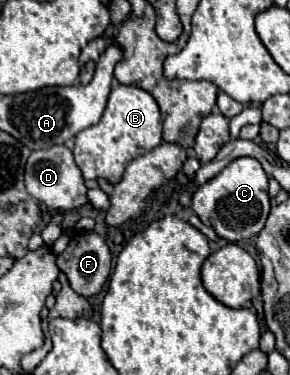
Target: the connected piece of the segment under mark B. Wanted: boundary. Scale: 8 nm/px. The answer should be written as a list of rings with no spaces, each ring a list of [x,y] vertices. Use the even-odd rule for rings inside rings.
[[[119,84],[111,90],[99,124],[89,126],[75,136],[73,156],[85,180],[97,180],[103,176],[111,182],[117,182],[131,160],[151,152],[161,142],[161,114],[153,96],[139,86]]]

